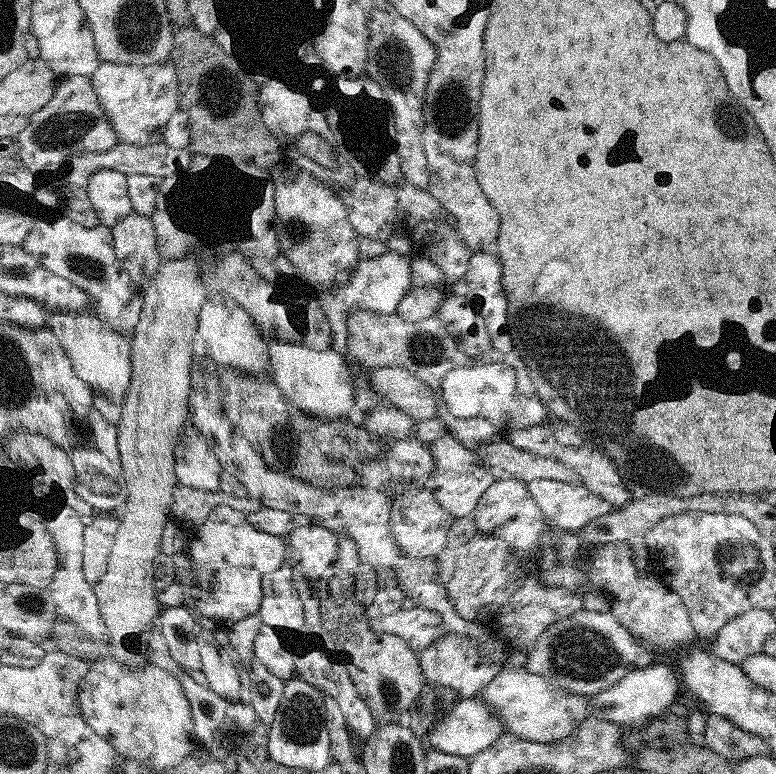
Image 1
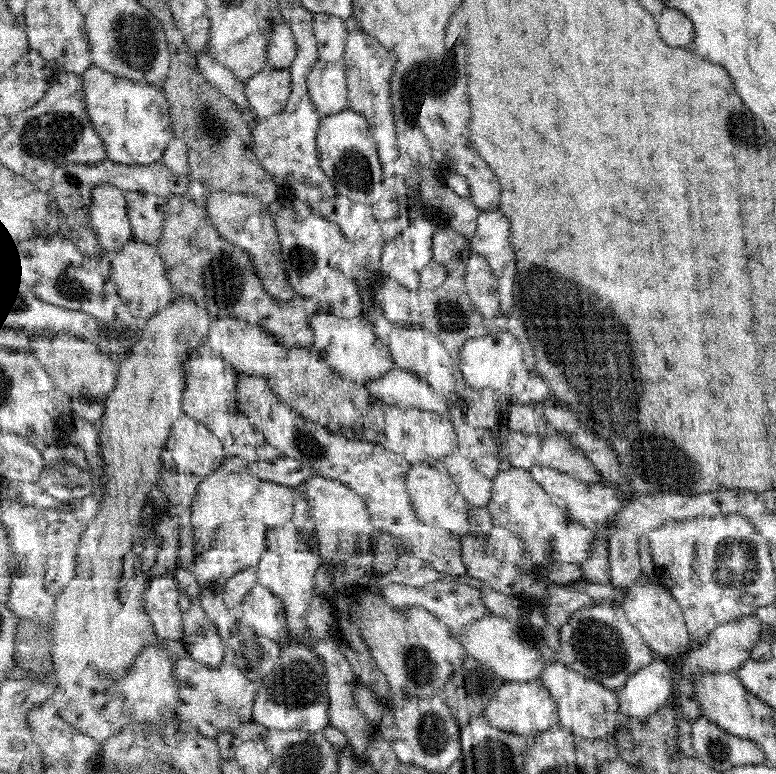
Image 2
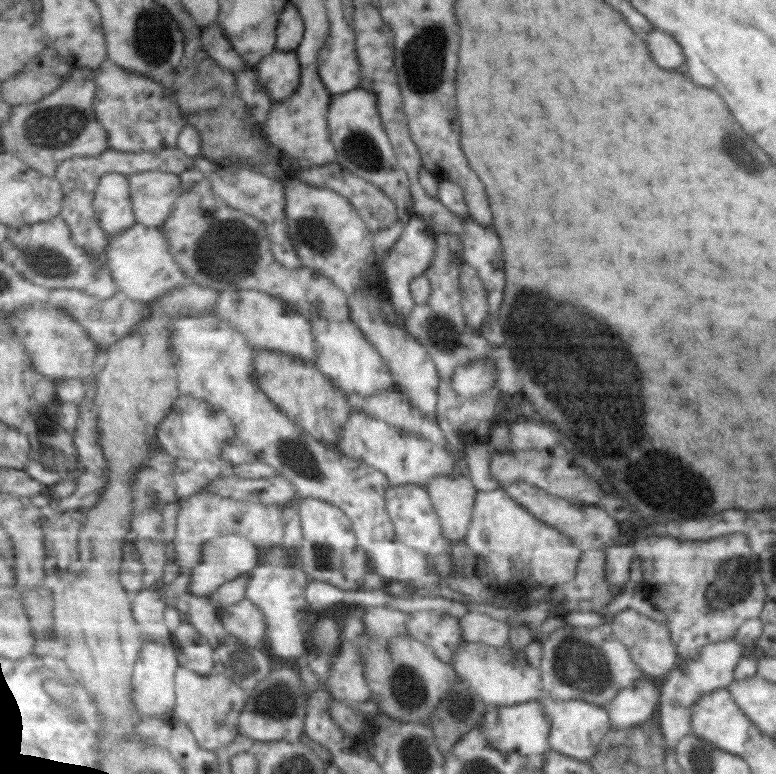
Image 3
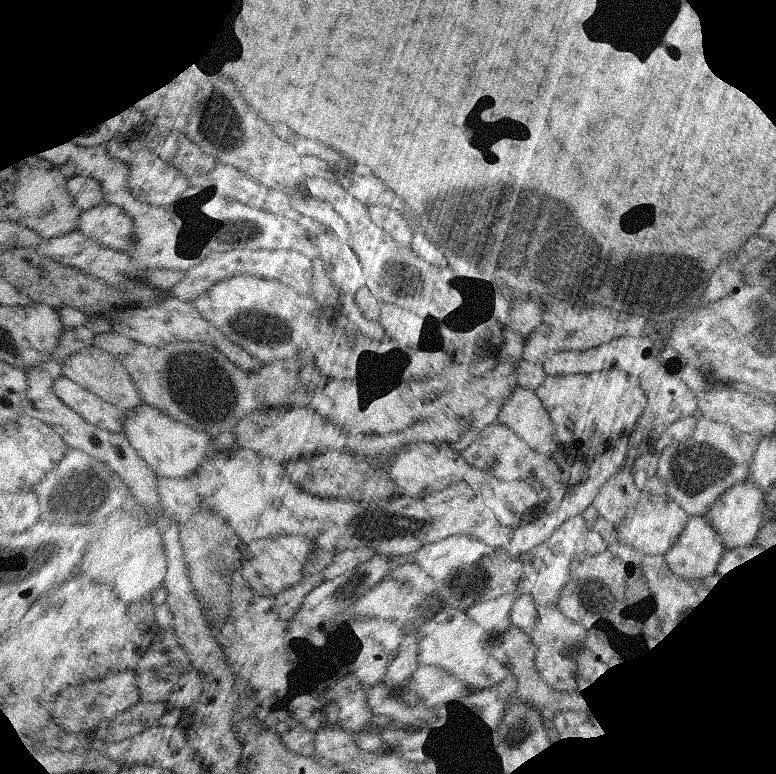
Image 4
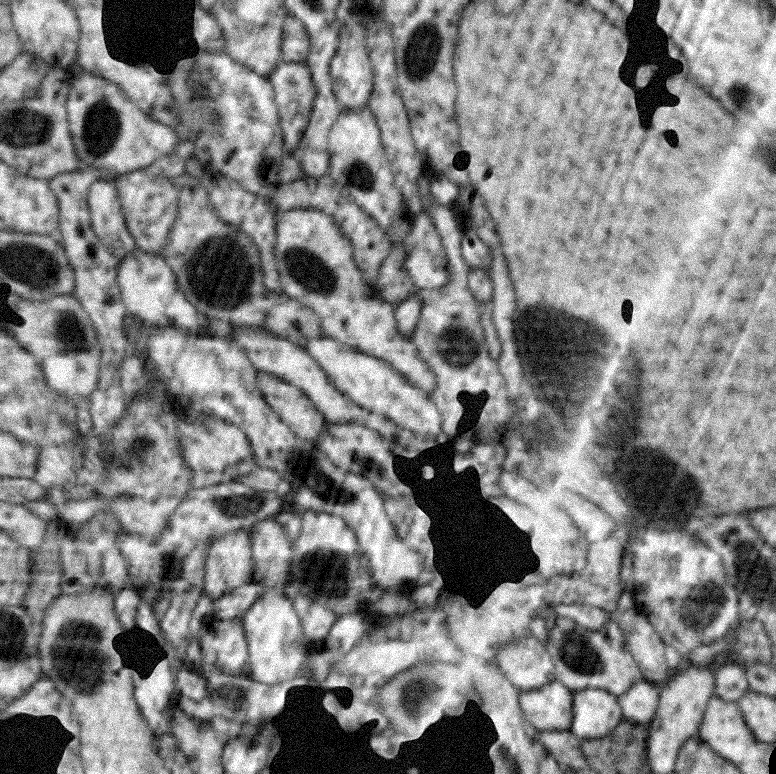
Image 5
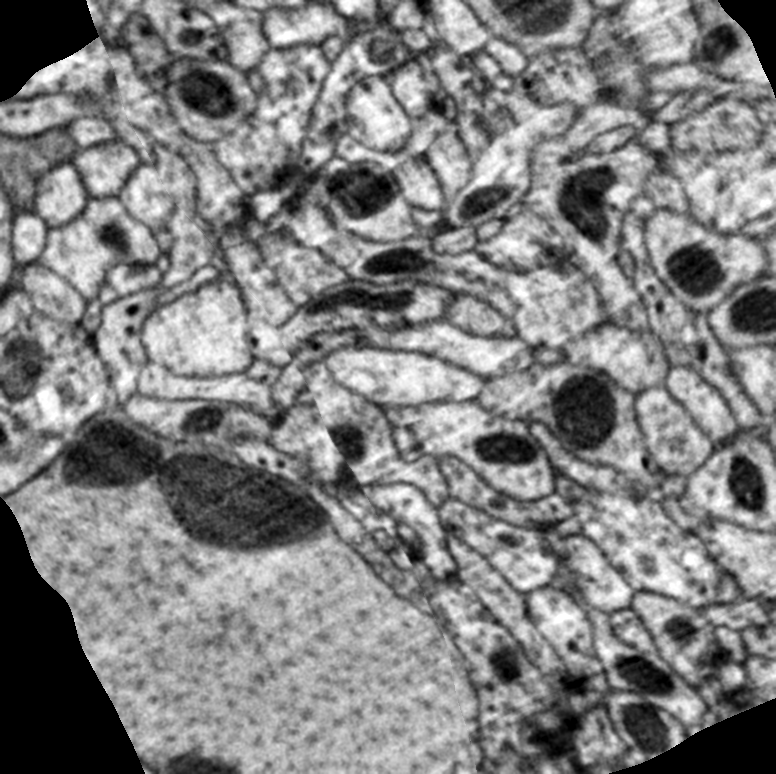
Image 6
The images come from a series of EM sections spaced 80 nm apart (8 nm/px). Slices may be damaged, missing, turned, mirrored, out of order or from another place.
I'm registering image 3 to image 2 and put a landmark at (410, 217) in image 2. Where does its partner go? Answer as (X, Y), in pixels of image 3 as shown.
(402, 225)

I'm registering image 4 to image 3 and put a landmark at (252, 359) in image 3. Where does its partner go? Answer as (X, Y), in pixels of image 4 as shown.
(283, 476)

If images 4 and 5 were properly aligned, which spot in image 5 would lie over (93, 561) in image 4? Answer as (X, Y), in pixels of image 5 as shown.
(30, 333)

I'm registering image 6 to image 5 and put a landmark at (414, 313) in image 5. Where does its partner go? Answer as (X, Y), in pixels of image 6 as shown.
(401, 456)

